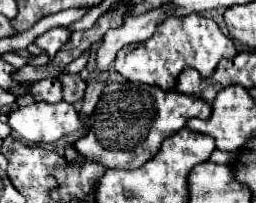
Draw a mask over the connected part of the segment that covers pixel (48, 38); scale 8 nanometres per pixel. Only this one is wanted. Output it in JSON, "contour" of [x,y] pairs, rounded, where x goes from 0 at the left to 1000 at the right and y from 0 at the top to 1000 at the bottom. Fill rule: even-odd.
{"contour":[[[215,133],[215,143],[184,153],[184,163],[168,163],[160,182],[145,182],[145,192],[137,192],[137,222],[145,222],[152,241],[168,241],[168,261],[176,261],[191,291],[207,291],[215,261],[270,202],[270,182],[277,182],[277,163],[270,163],[262,133]]]}

